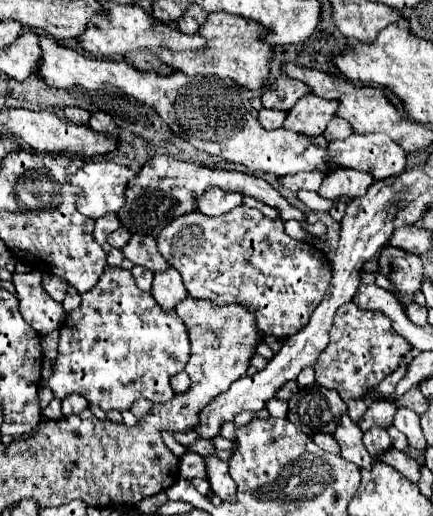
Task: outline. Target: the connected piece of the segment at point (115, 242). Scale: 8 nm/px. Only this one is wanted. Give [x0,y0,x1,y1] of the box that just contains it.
[108,226,130,248]

